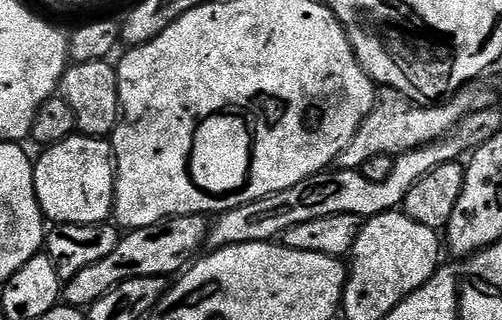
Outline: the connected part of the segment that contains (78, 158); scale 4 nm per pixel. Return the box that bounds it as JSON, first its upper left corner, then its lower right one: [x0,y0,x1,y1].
[34,133,116,224]

